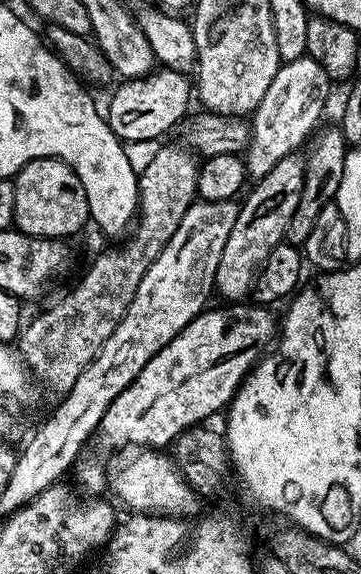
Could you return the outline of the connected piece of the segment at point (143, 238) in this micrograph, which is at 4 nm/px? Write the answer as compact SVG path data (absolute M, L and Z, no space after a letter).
M163 144L149 168L139 176L139 209L129 237L116 250L107 250L91 262L83 279L56 306L43 310L31 323L22 327L17 349L23 365L55 393L62 396L77 384L77 376L101 352L105 340L113 336L117 324L127 315L137 284L149 272L153 260L161 256L165 244L173 240L177 224L185 220L185 212L197 200L197 176L200 163L192 151L182 145Z

